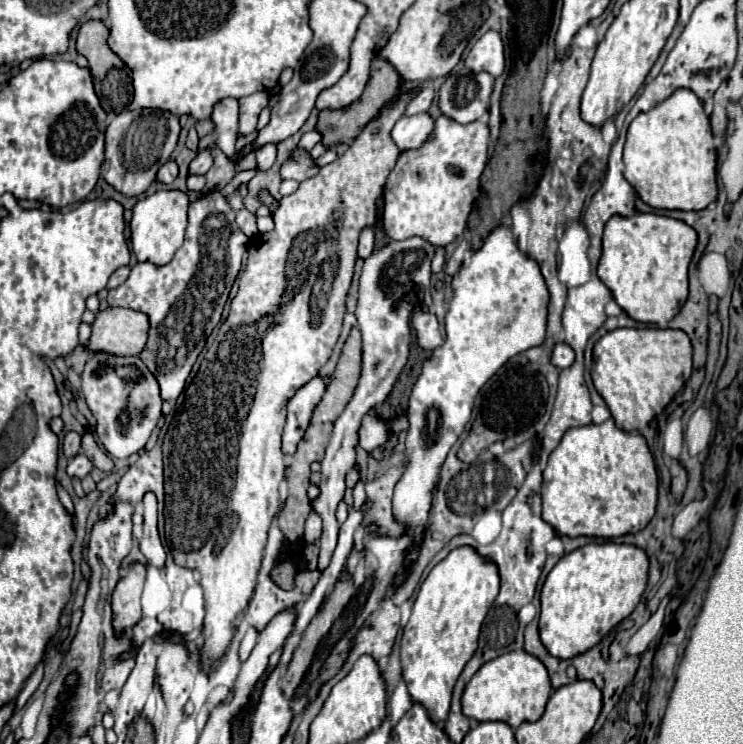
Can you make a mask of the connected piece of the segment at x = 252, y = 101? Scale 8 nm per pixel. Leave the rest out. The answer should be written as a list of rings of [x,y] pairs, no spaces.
[[[254,92],[238,100],[240,104],[240,134],[250,134],[256,130],[258,114],[268,104],[268,92]]]

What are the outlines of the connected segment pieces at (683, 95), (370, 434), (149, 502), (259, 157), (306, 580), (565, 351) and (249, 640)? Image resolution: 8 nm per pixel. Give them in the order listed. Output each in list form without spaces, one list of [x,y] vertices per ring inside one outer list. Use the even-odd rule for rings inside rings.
[[[678,88],[664,102],[632,120],[624,144],[624,178],[648,206],[660,210],[704,210],[716,200],[712,128],[700,98],[692,90]]]
[[[366,414],[362,418],[362,426],[358,430],[358,446],[364,448],[366,452],[372,452],[374,448],[382,446],[388,440],[384,422],[378,420],[378,416],[370,416]]]
[[[146,494],[142,506],[144,506],[144,536],[142,536],[142,542],[140,542],[140,550],[146,556],[148,566],[164,568],[166,550],[164,550],[160,536],[158,536],[158,530],[156,530],[156,518],[158,518],[156,496]]]
[[[262,146],[260,150],[256,150],[256,162],[258,162],[258,170],[268,170],[276,160],[276,146]]]
[[[306,570],[298,572],[296,574],[296,588],[300,588],[304,594],[310,594],[314,590],[316,582],[318,582],[318,576],[320,576],[318,570],[314,570],[314,572],[306,572]]]
[[[558,342],[554,346],[554,352],[552,352],[552,364],[558,368],[558,370],[564,370],[568,366],[572,366],[574,362],[574,350],[568,346],[568,344],[562,344]]]
[[[250,628],[250,630],[246,632],[246,636],[242,638],[242,642],[240,642],[240,650],[238,650],[238,654],[240,654],[240,662],[244,662],[244,660],[248,658],[248,654],[252,652],[252,648],[254,648],[254,644],[256,644],[256,636],[258,636],[258,632],[256,632],[254,628]]]

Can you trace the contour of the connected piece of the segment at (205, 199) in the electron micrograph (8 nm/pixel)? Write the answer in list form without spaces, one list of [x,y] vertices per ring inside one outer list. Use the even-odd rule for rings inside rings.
[[[218,190],[200,196],[188,208],[188,228],[182,248],[166,266],[140,262],[128,280],[108,292],[110,306],[132,308],[148,314],[148,342],[140,354],[142,362],[156,374],[164,400],[176,400],[184,390],[186,378],[202,352],[206,338],[220,322],[230,288],[240,272],[248,236],[238,228],[234,210]]]

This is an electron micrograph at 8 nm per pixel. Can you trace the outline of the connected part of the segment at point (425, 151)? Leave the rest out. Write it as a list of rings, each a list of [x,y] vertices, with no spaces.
[[[440,116],[430,138],[416,150],[404,150],[384,186],[382,226],[388,238],[424,238],[436,246],[446,246],[462,236],[468,214],[478,198],[480,174],[486,166],[490,128],[482,120],[460,126]]]

